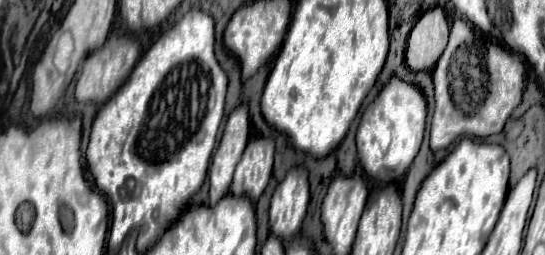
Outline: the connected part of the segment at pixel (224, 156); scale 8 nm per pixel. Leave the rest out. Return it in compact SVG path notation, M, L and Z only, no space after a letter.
M237 107L225 125L221 143L213 155L211 169L209 169L209 203L215 207L231 187L233 171L247 147L249 141L249 115L247 107Z

